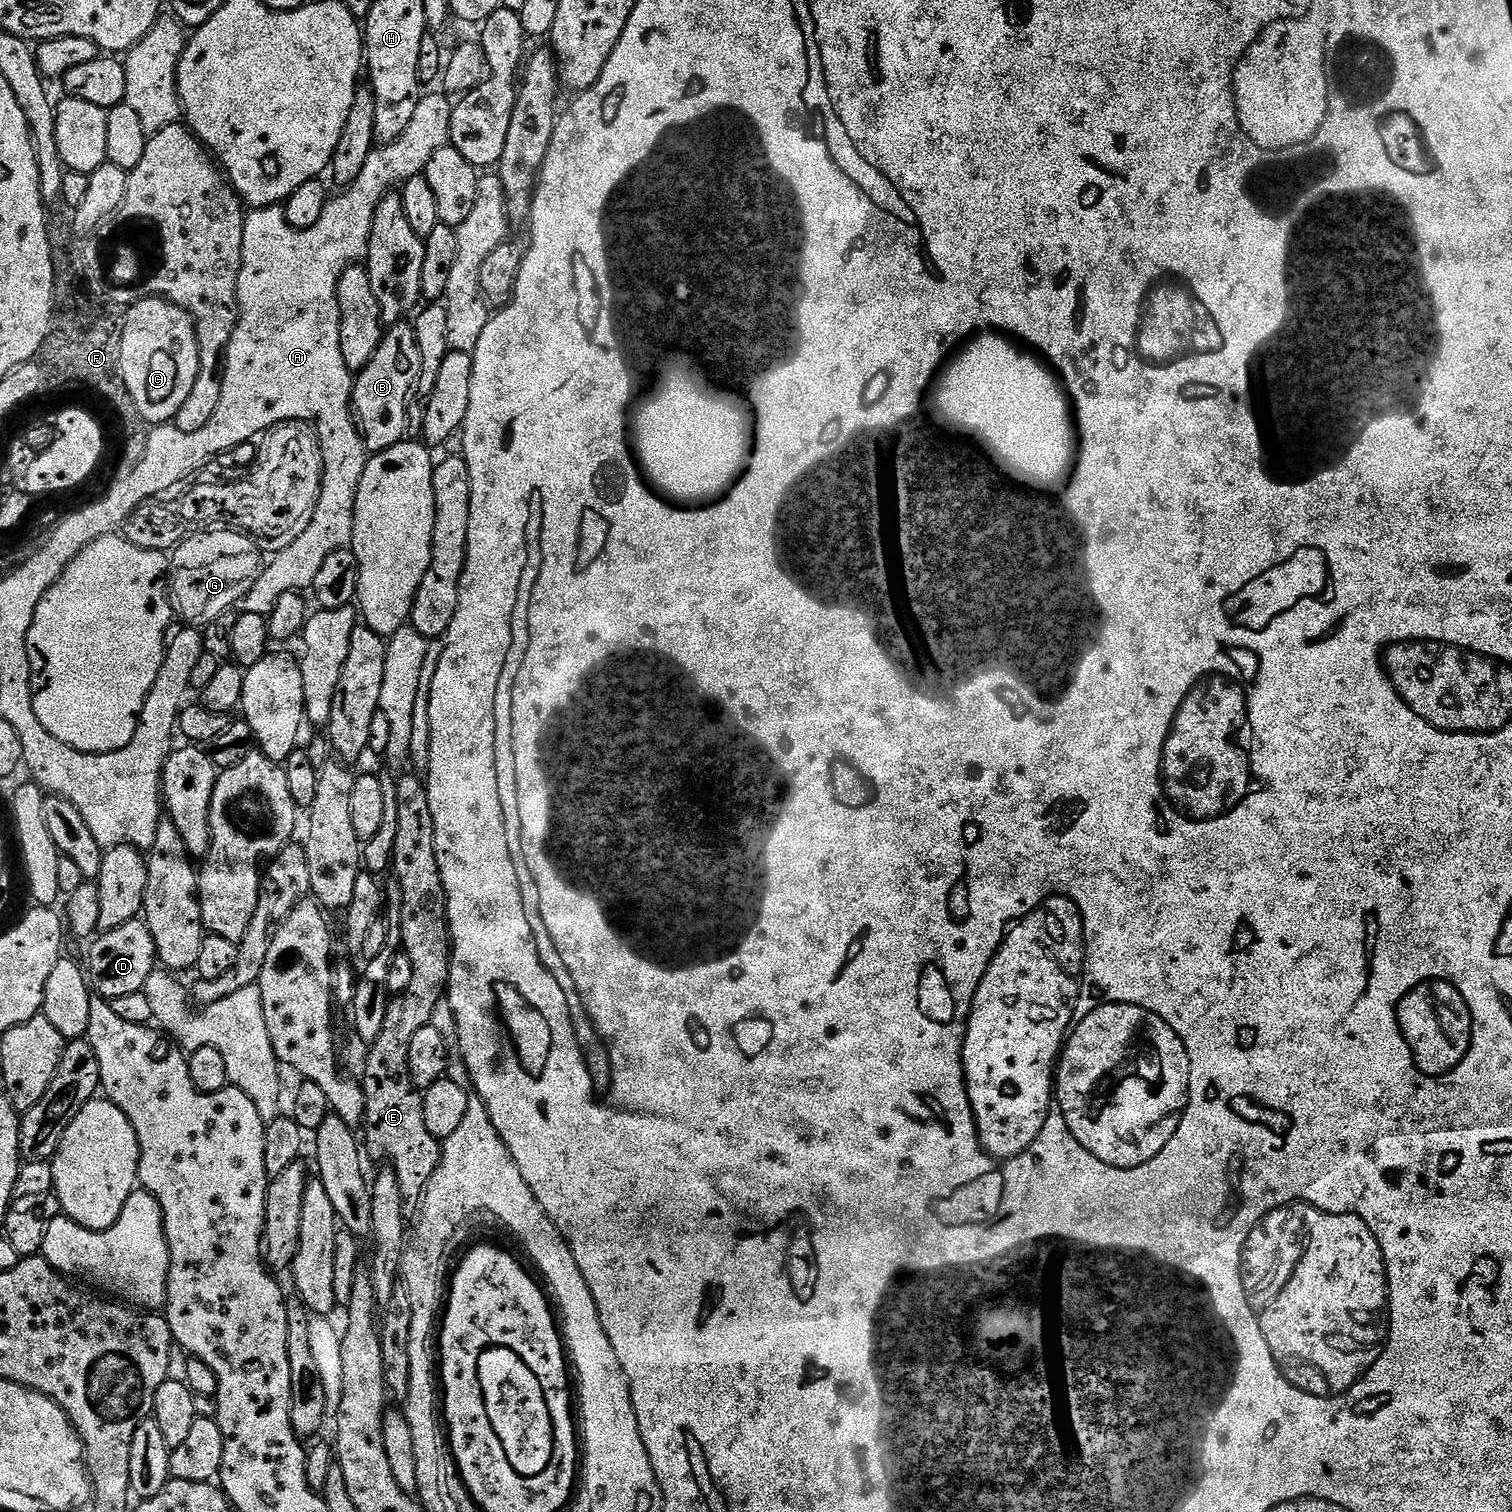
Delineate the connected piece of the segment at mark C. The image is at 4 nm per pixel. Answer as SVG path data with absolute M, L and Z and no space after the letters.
M164 297L146 298L131 304L123 315L123 342L120 352L121 374L131 394L135 411L142 420L154 426L175 419L183 402L190 396L200 369L200 347L197 345L196 325L189 312L165 300Z

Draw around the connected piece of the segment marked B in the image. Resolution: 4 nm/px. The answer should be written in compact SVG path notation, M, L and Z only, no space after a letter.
M411 323L393 324L380 339L378 350L374 350L374 358L366 362L361 372L355 373L352 386L352 406L364 438L365 449L372 454L389 449L390 446L401 443L407 435L408 401L420 380L422 370L422 350L418 346L416 329Z

